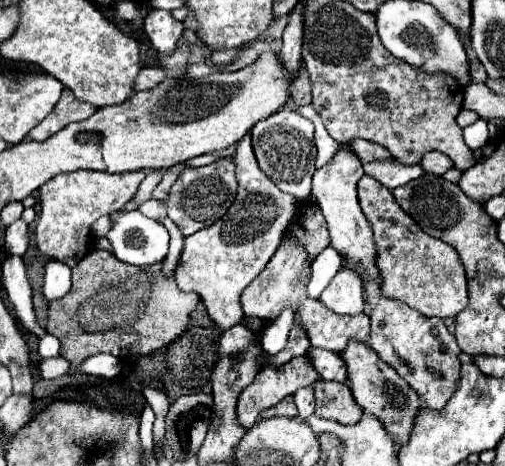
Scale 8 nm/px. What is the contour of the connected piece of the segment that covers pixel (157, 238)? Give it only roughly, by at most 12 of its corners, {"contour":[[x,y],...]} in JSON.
{"contour":[[117,211],[107,239],[129,265],[161,263],[163,223]]}

